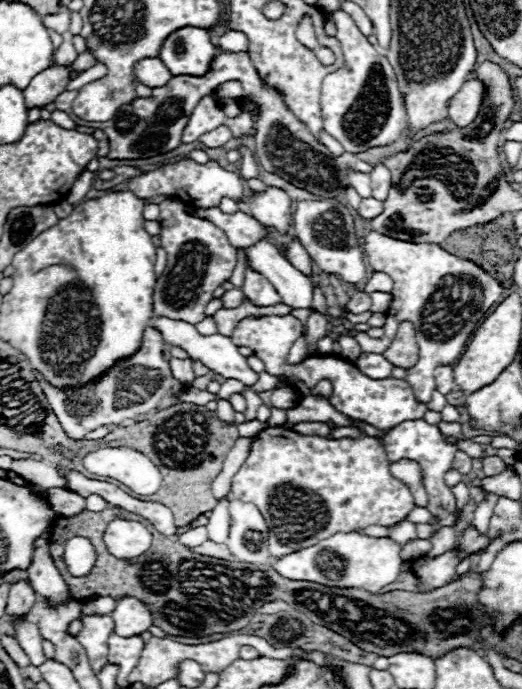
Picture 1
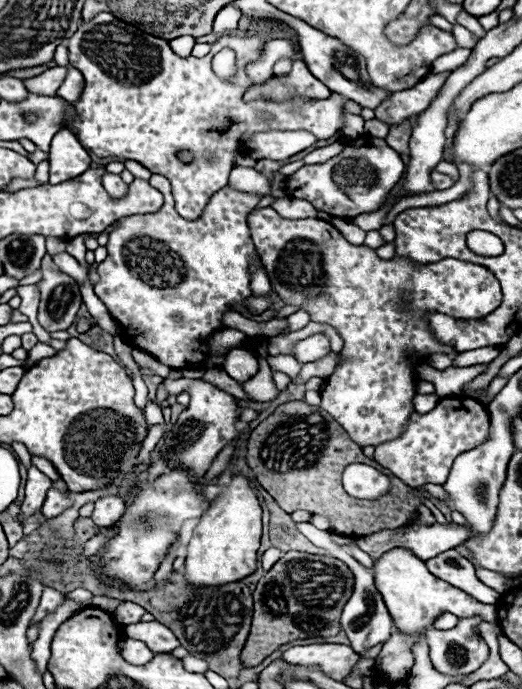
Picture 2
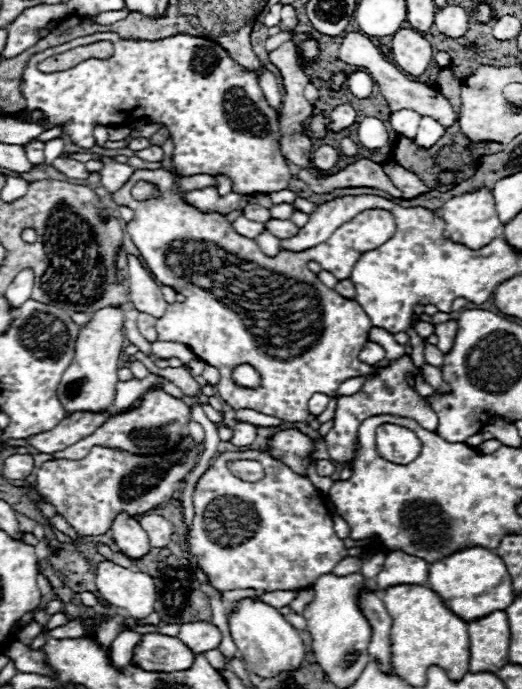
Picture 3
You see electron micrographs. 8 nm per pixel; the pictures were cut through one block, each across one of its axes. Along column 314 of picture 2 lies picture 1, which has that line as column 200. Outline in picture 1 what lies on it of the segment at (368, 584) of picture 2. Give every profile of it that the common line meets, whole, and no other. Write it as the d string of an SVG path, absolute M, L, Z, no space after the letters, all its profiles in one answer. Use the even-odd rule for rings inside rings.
M204 526L192 528L192 530L188 530L188 532L184 532L184 534L178 536L178 542L180 542L182 546L186 546L186 548L196 548L196 546L204 544L206 540L208 540L208 532L206 532Z

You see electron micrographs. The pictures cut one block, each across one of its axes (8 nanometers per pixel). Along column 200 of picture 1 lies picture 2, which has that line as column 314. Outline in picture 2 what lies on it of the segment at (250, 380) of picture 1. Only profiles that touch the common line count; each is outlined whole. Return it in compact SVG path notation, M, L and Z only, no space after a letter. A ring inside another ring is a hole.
M314 334L306 340L296 342L292 354L300 364L322 360L326 354L330 354L330 340L324 334Z

